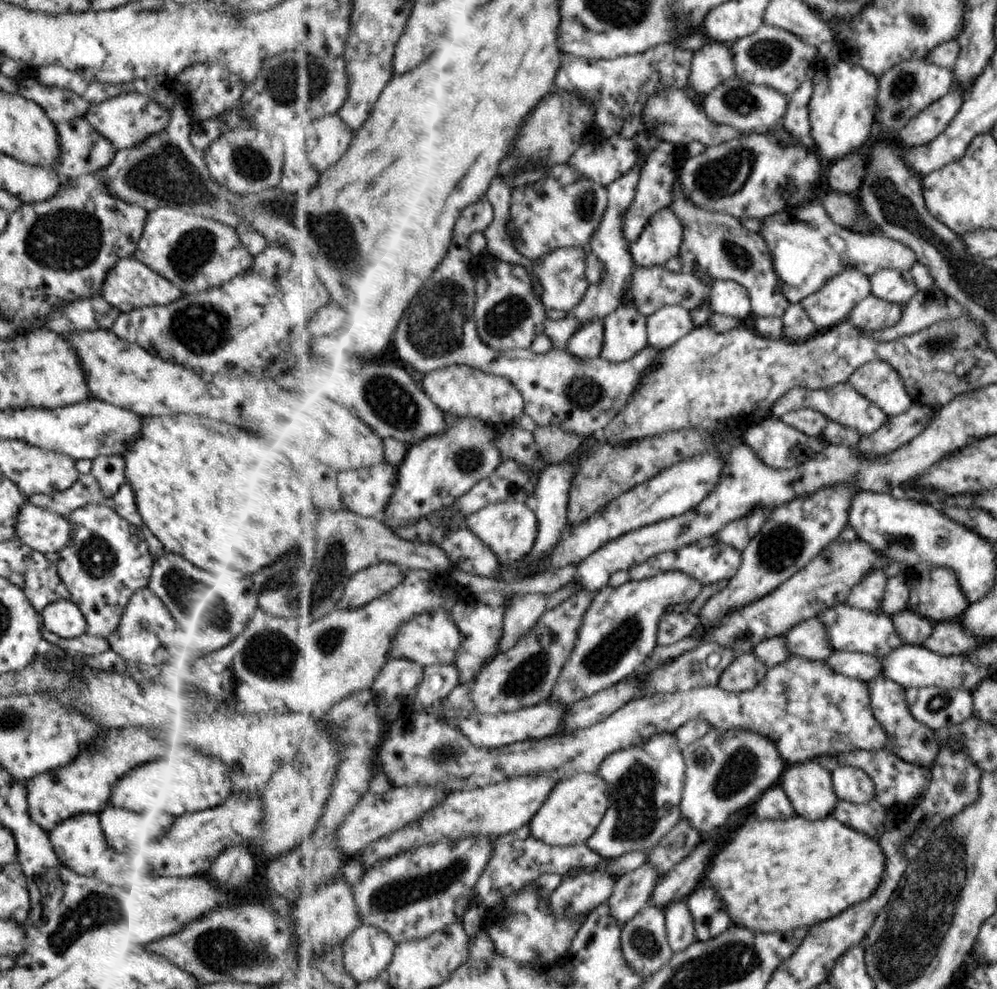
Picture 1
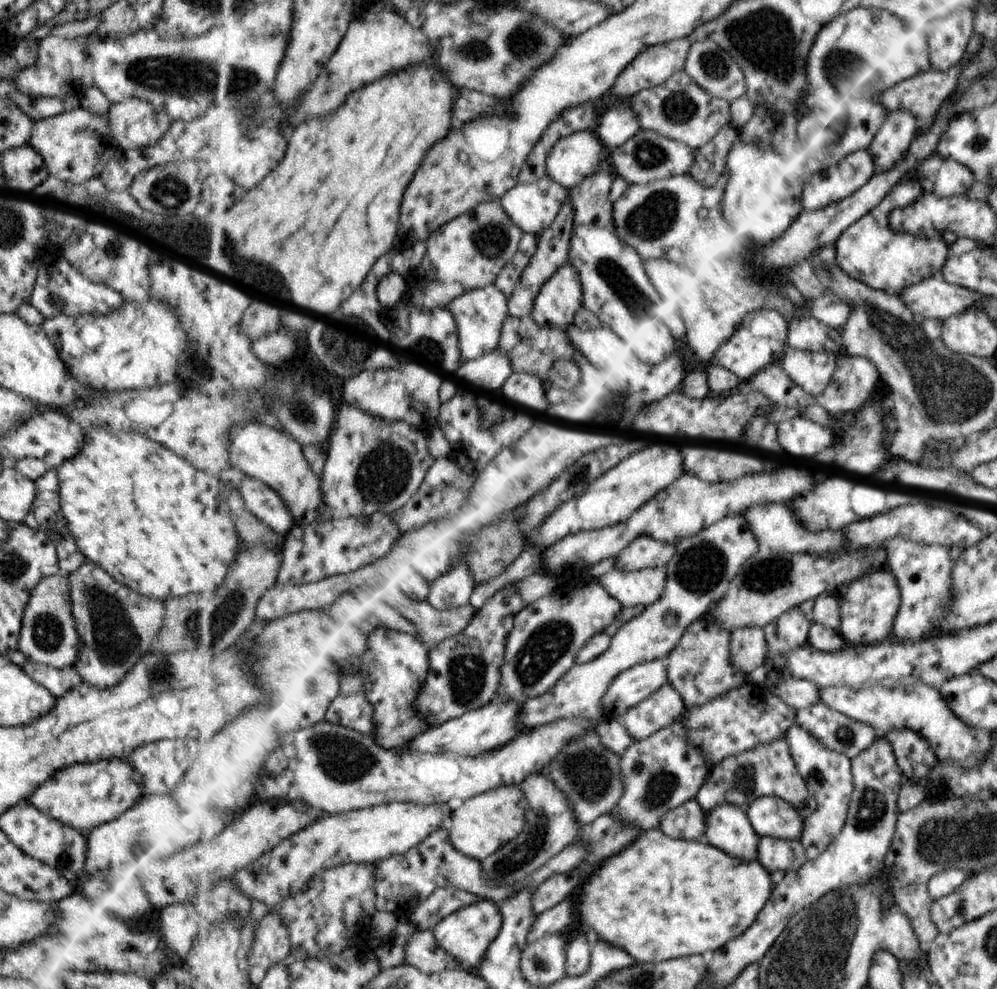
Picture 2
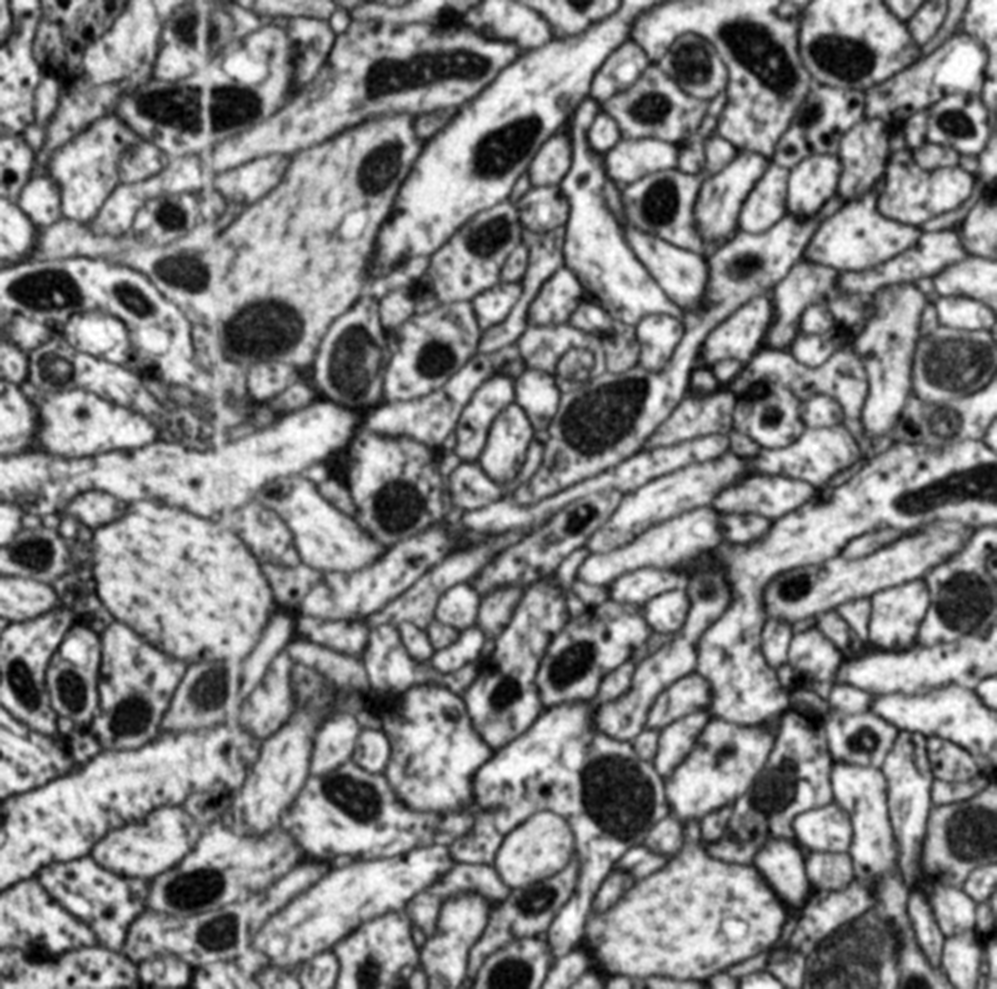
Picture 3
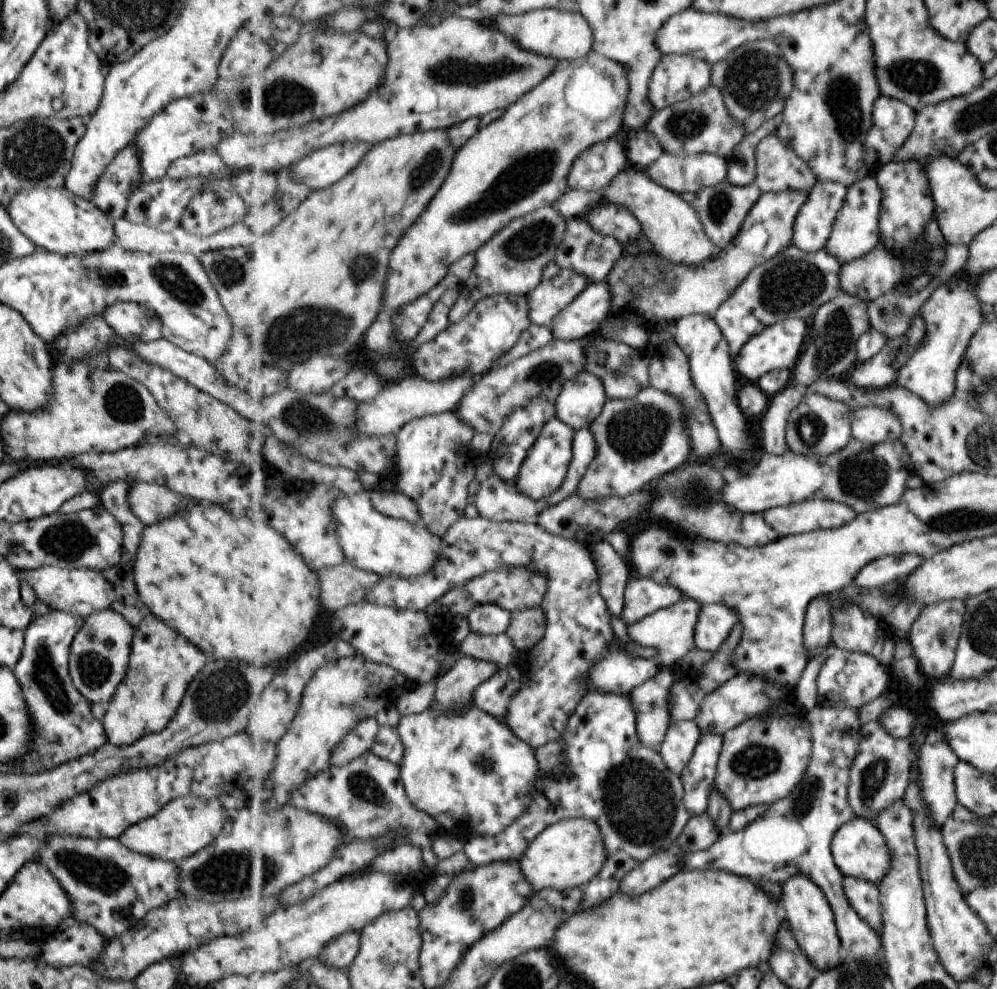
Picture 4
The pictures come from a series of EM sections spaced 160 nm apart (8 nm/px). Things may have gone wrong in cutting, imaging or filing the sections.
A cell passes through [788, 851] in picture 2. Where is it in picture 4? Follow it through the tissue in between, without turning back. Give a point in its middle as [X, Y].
[865, 896]

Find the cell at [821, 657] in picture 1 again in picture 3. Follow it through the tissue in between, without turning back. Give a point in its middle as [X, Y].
[778, 636]

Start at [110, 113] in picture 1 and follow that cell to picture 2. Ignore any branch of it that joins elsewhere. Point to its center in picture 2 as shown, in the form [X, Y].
[76, 146]

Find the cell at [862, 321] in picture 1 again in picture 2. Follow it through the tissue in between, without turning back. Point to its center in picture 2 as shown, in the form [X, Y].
[814, 372]

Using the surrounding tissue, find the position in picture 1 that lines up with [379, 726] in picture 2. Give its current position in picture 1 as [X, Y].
[473, 715]

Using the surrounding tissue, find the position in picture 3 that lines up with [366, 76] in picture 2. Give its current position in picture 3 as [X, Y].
[347, 96]

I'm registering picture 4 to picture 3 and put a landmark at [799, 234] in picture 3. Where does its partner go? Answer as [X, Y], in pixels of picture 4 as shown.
[843, 250]

